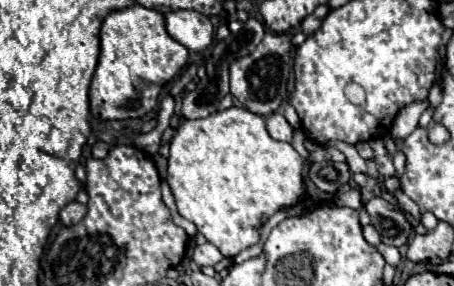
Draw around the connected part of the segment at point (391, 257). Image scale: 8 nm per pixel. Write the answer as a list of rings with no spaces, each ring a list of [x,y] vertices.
[[[380,243],[380,245],[378,245],[378,251],[382,253],[382,257],[386,259],[386,263],[388,263],[388,265],[392,265],[392,267],[398,267],[398,263],[400,263],[400,251],[398,251],[398,247]]]

